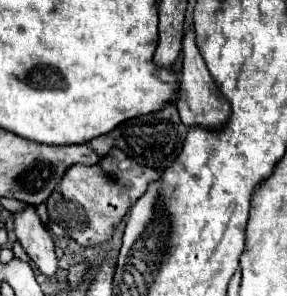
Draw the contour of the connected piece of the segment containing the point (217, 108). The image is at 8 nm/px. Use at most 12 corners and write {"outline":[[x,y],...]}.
{"outline":[[182,40],[184,126],[218,130],[230,104],[218,90],[194,42]]}

